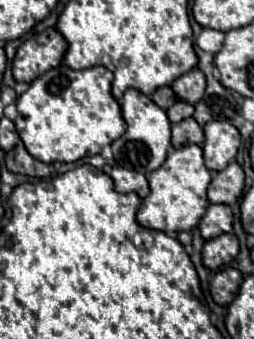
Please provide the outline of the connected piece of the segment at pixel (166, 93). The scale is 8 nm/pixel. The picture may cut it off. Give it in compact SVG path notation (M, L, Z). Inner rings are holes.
M163 86L163 88L155 90L153 96L151 96L151 100L153 100L159 108L163 108L163 110L167 110L169 106L173 106L173 104L177 102L177 98L175 98L175 94L173 94L173 90L171 90L169 86Z

